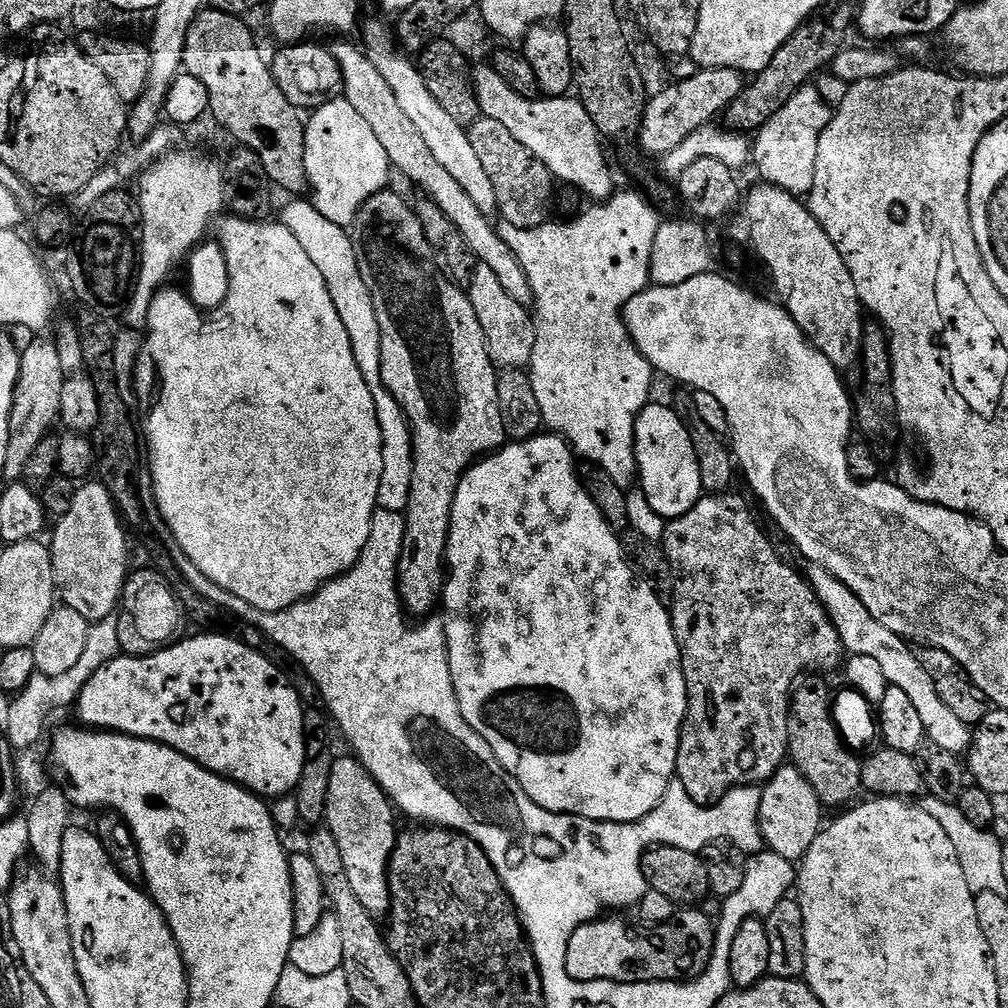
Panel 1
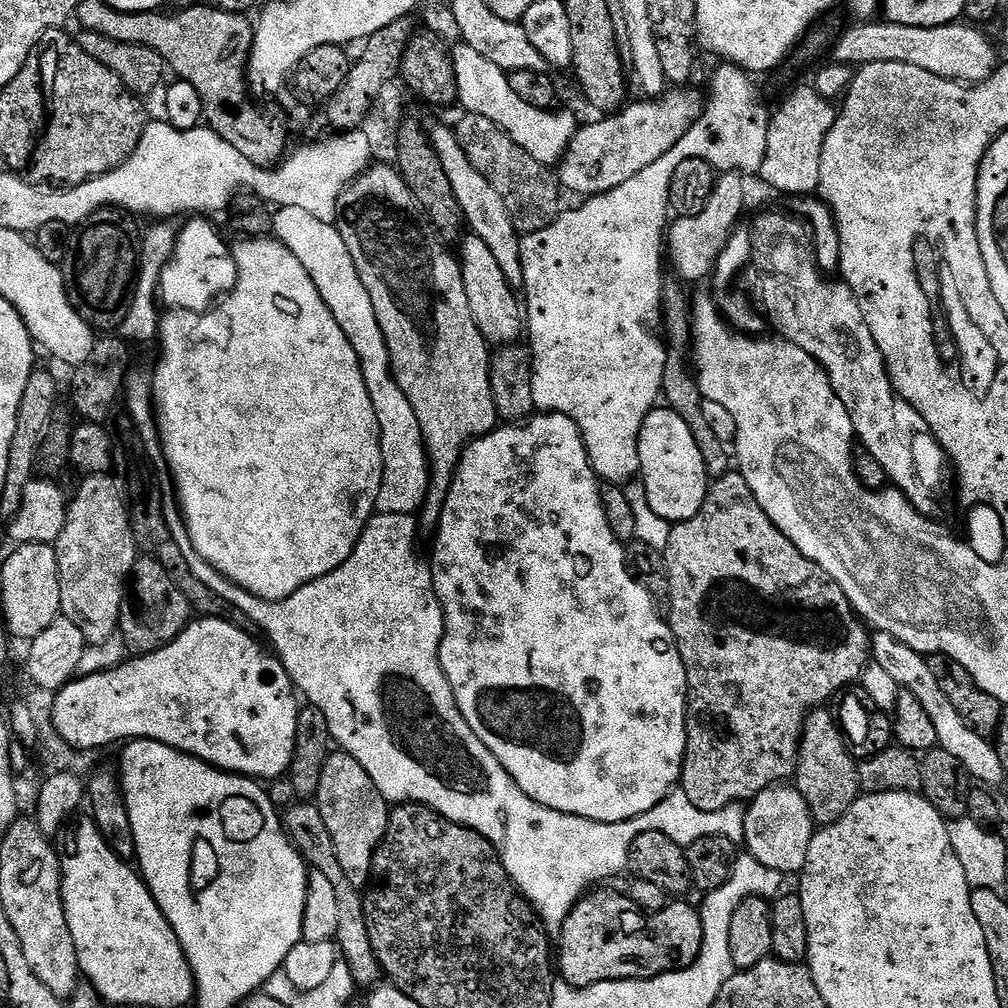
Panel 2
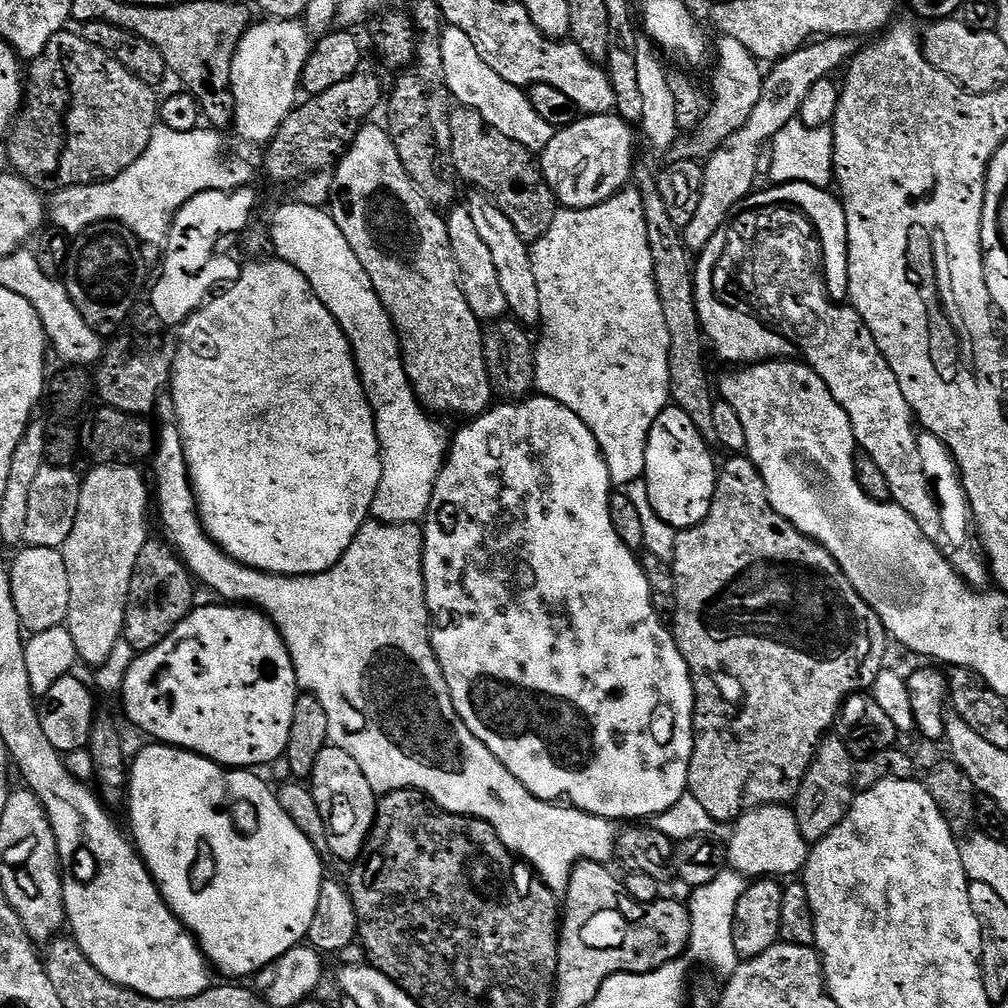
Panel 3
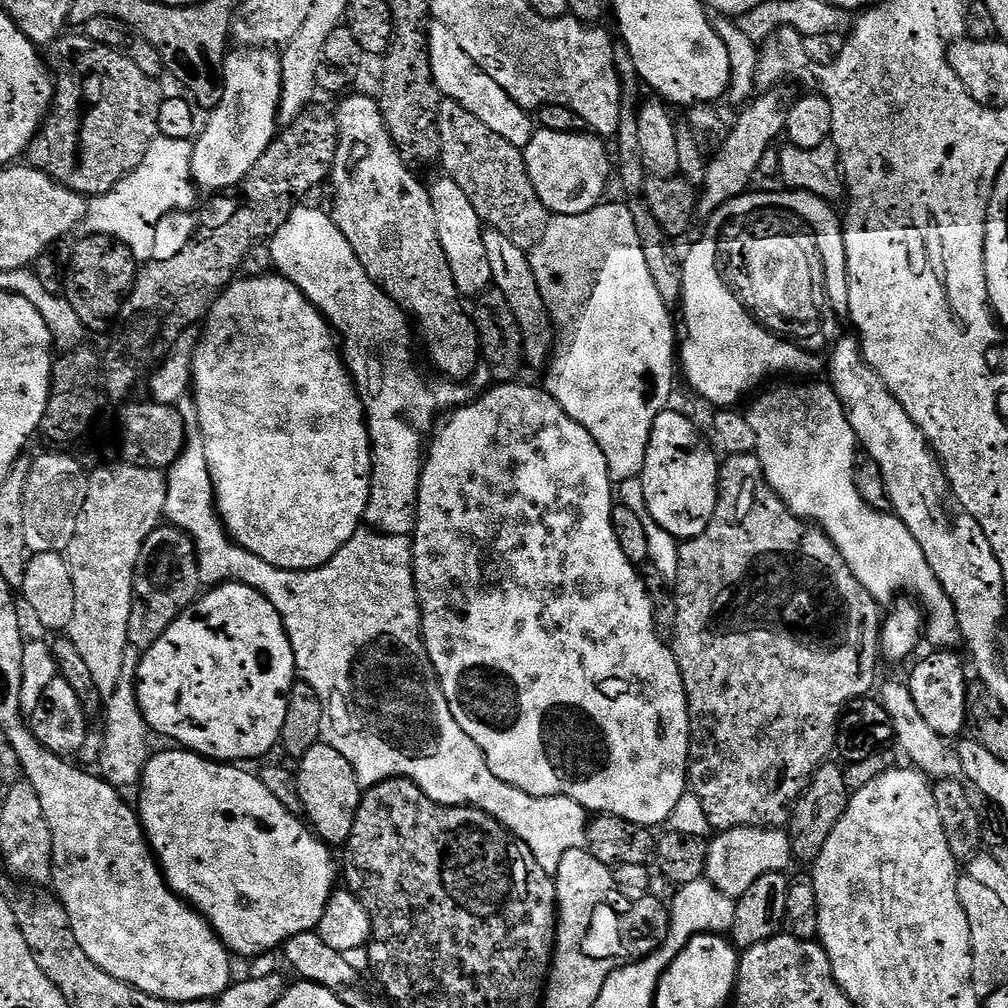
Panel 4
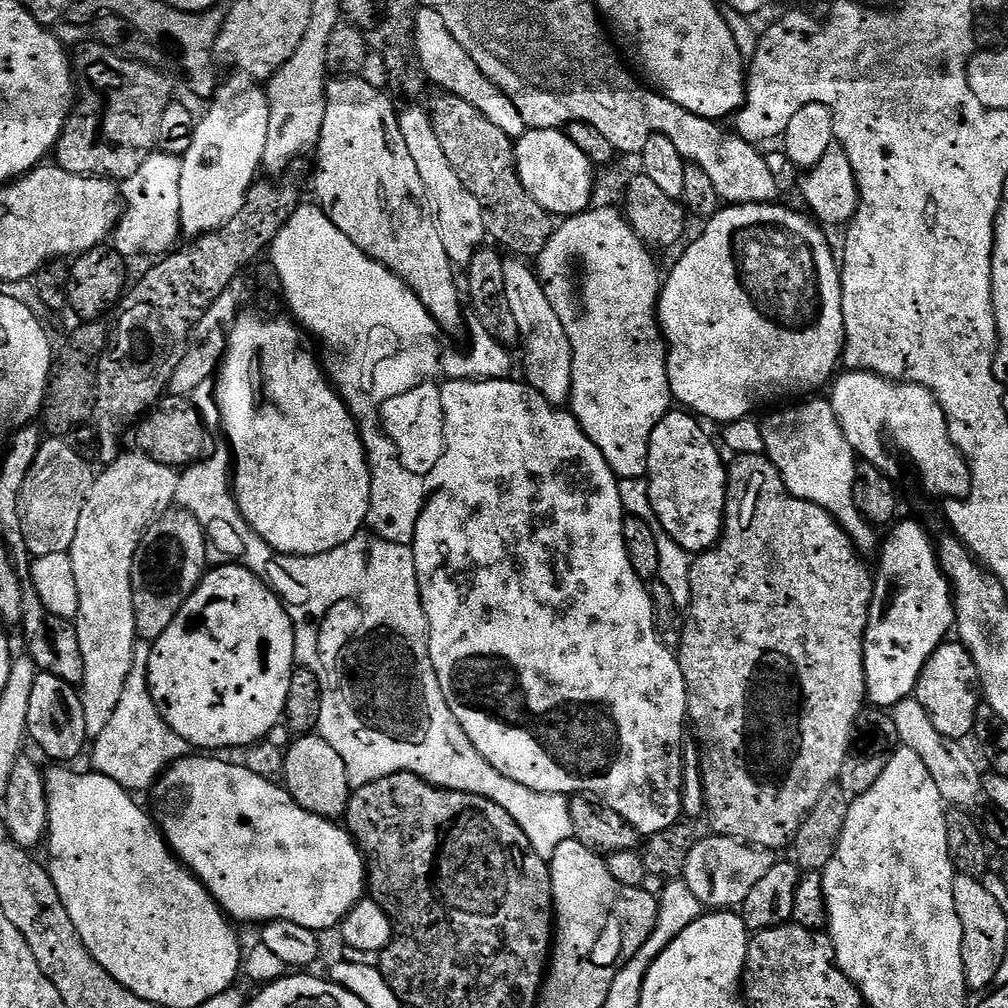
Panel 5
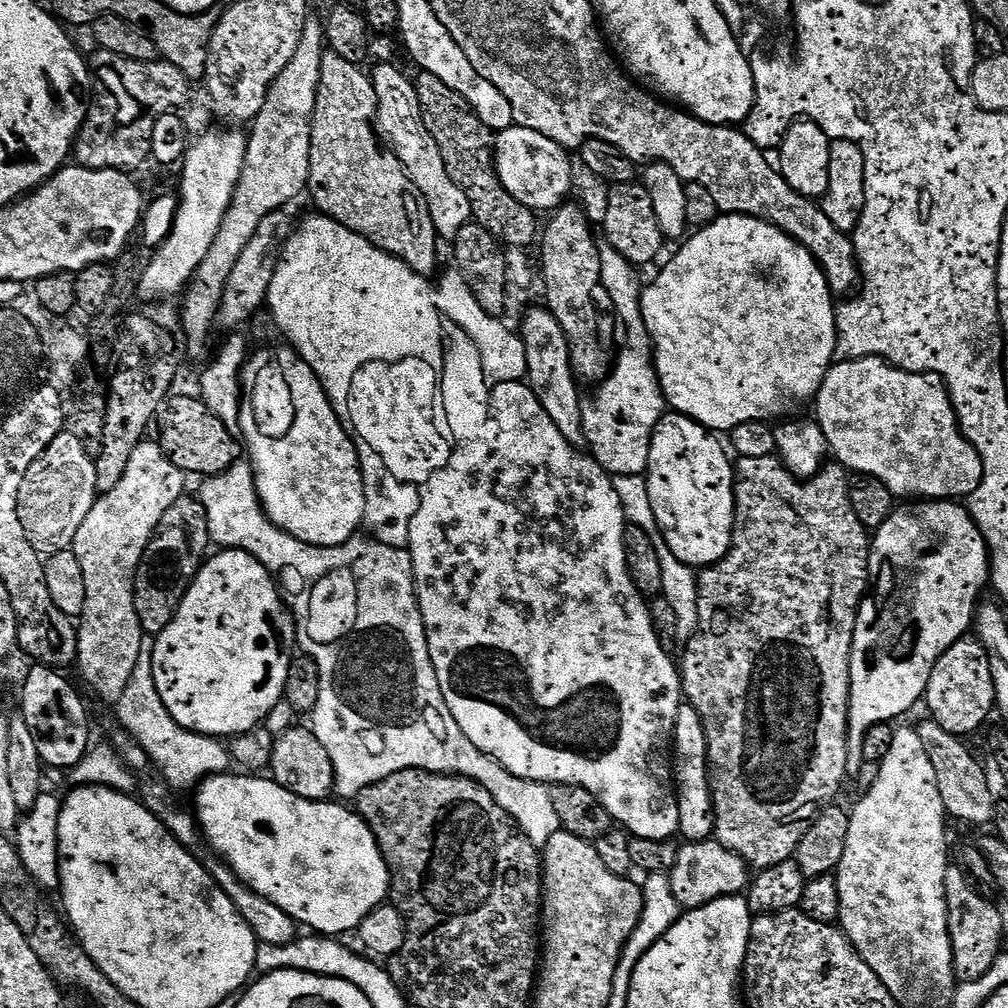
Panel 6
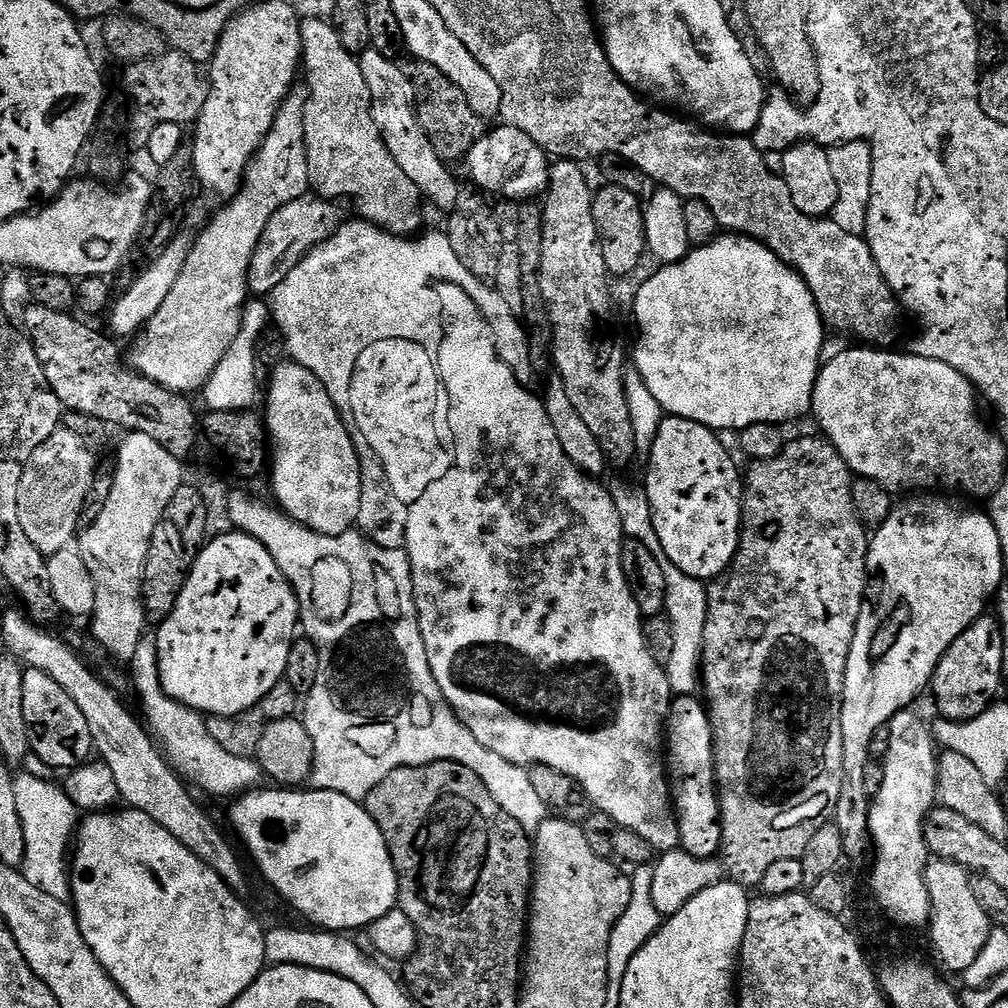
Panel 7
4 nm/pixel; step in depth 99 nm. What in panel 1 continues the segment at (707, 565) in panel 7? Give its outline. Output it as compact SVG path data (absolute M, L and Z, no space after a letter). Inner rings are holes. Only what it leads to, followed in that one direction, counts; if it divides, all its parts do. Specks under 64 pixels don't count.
M649 402L638 414L634 438L639 491L650 498L650 506L654 506L665 521L676 520L705 495L702 474L698 474L698 454L694 454L694 442L690 442L685 417L675 407Z

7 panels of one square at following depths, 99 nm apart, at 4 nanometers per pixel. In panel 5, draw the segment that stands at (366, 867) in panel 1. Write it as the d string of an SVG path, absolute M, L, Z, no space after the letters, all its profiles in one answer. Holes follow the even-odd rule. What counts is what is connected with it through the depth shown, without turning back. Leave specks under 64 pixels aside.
M300 734L293 739L284 753L283 787L310 814L318 814L327 820L339 821L348 811L348 800L353 787L348 781L346 764L338 755L338 750L330 746L319 734Z

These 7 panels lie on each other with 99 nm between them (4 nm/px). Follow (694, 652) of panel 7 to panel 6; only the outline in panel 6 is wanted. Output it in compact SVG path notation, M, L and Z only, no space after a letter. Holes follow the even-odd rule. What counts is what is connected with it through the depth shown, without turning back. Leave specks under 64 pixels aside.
M622 474L621 476L613 476L612 485L622 502L625 521L646 530L646 534L650 534L650 542L654 542L654 550L658 550L658 559L662 562L662 586L664 587L662 594L666 598L666 602L670 602L674 615L678 617L678 634L681 641L687 642L696 633L698 626L697 573L688 564L678 562L678 558L674 558L674 554L670 550L670 546L666 546L666 538L658 526L658 518L654 518L654 506L650 506L647 475Z

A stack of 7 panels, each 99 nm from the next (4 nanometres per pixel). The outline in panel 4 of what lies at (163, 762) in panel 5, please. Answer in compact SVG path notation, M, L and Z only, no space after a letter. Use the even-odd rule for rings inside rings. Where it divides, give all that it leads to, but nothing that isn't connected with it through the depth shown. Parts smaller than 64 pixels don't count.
M128 647L124 655L122 678L118 678L114 694L106 698L106 707L102 712L102 720L105 720L105 724L102 725L104 749L100 755L98 772L107 784L117 790L135 789L139 785L150 755L148 744L144 741L144 732L146 733L144 715L136 697L136 666L140 663L141 655L141 649Z

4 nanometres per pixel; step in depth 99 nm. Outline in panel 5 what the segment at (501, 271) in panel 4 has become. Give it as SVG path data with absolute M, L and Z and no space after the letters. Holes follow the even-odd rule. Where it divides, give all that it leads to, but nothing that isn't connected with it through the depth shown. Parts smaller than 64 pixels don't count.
M508 258L504 262L506 278L506 298L510 301L510 311L518 321L520 331L519 347L524 348L524 376L529 388L533 388L546 402L557 406L569 403L572 395L572 347L570 338L546 298L546 290L539 275L523 264L520 258Z

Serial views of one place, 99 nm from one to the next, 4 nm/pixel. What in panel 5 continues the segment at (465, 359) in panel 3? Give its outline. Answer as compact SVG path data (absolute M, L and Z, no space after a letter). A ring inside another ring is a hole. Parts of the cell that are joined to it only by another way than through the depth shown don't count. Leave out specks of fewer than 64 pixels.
M360 76L329 79L326 114L322 118L320 142L314 149L317 176L312 188L316 191L315 203L328 215L330 222L334 222L334 226L358 246L358 250L379 264L385 264L395 276L406 282L406 286L410 286L410 290L414 290L441 333L456 332L466 324L460 306L462 288L456 285L453 262L438 239L438 230L424 201L424 183L400 133L398 108L392 105L386 93L379 92L364 79Z

